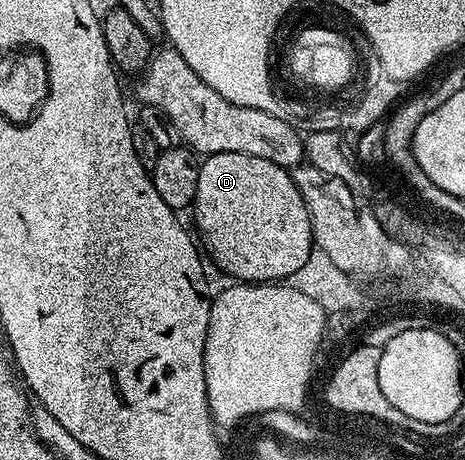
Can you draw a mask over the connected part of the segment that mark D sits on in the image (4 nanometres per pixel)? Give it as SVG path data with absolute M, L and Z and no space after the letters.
M211 153L200 162L197 170L197 194L191 206L192 212L197 212L197 229L200 244L204 252L213 256L213 261L226 273L227 276L233 277L237 283L281 283L292 273L297 273L309 261L309 256L315 253L315 244L313 239L312 220L309 217L308 207L300 194L299 187L293 181L292 172L284 169L282 165L271 163L267 159L259 159L255 155L239 155L238 153Z

